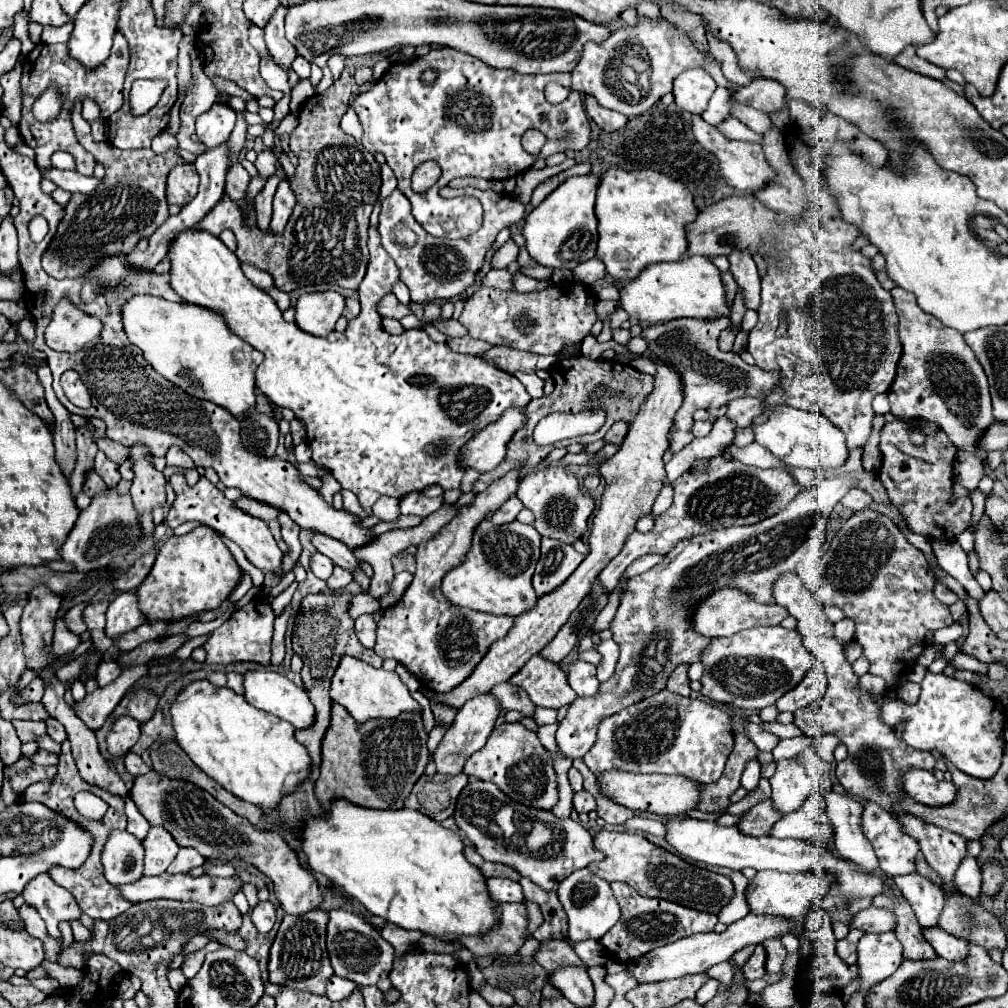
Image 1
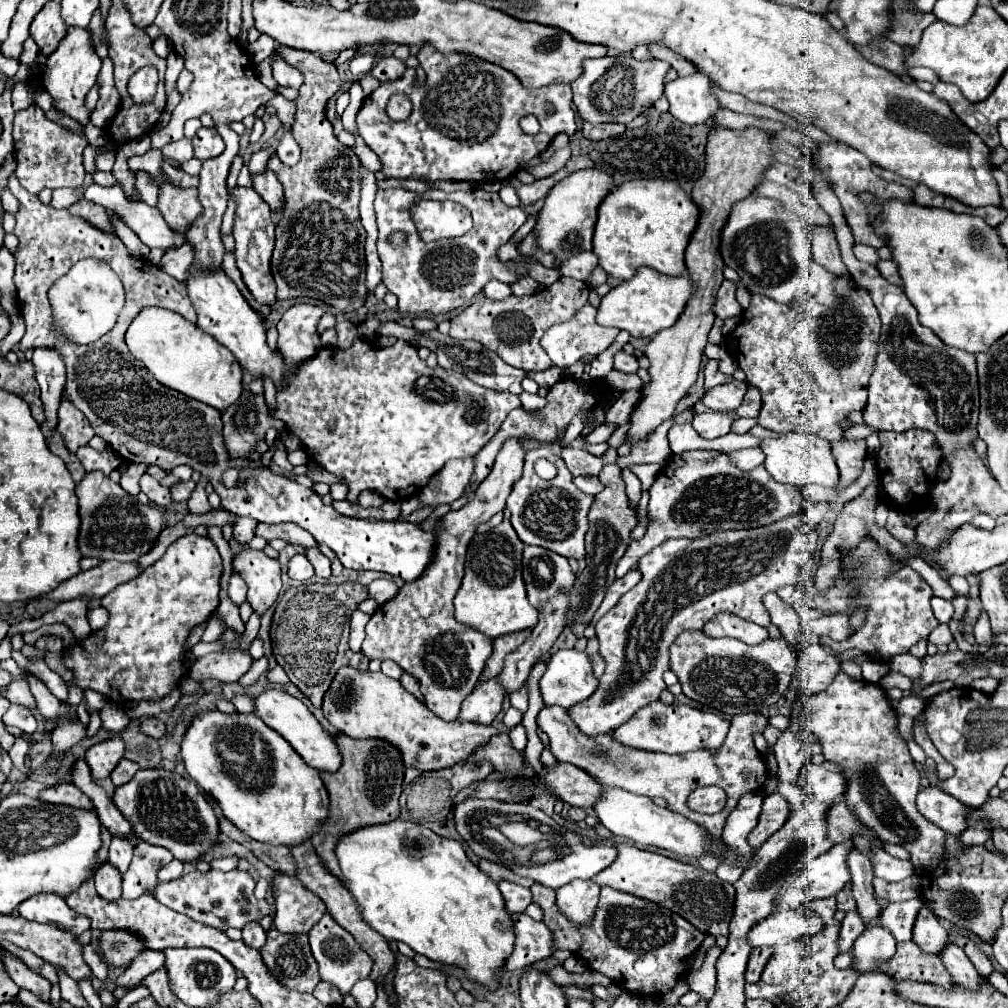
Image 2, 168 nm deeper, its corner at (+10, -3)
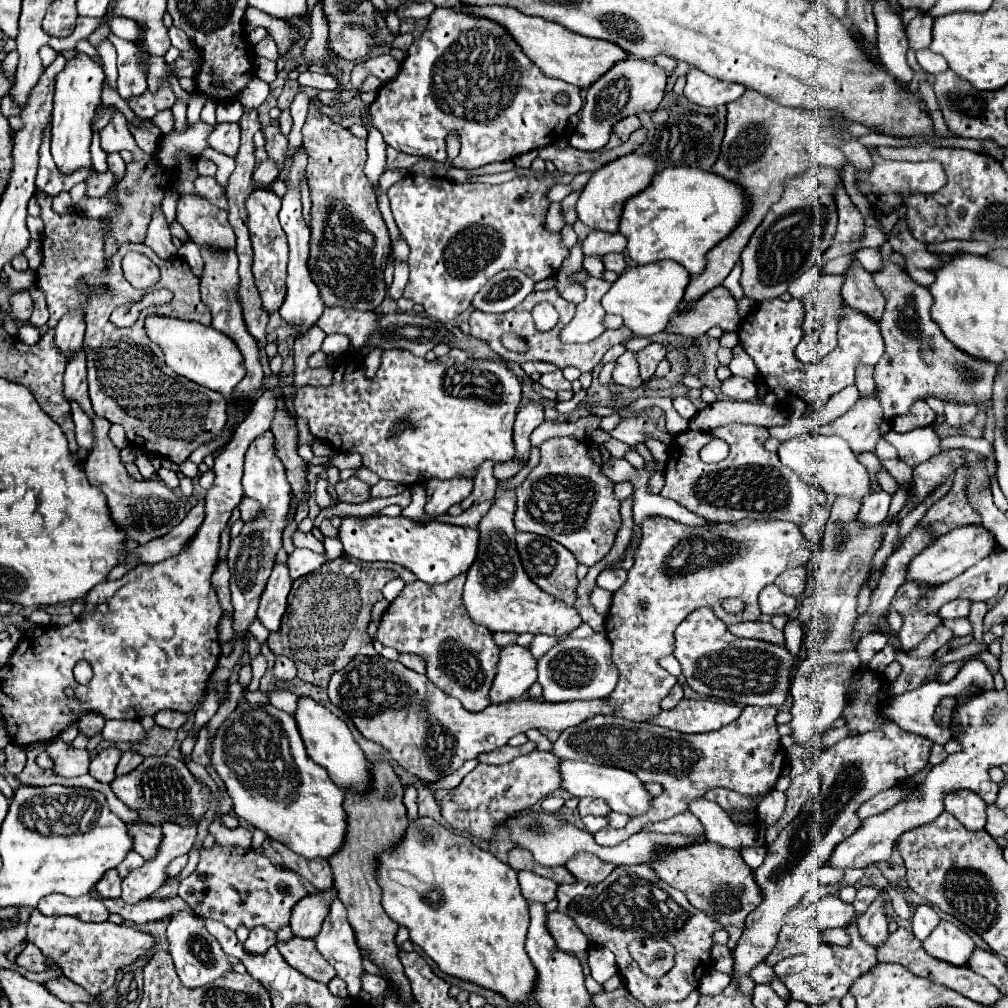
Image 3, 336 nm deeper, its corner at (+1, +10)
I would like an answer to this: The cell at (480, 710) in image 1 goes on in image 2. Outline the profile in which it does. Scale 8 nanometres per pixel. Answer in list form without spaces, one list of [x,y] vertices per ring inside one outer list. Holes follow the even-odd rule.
[[[488,679],[480,683],[474,693],[466,697],[462,703],[458,721],[470,721],[478,725],[490,725],[494,717],[502,711],[502,701],[504,701],[506,691],[498,685],[496,679]]]

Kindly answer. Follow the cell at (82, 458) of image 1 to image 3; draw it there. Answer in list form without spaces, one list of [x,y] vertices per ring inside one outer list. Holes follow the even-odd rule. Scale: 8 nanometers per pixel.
[[[83,348],[79,352],[75,352],[69,360],[67,360],[67,368],[65,368],[65,396],[69,400],[75,400],[83,406],[83,410],[87,412],[87,416],[93,416],[93,408],[91,408],[91,400],[89,400],[89,390],[87,390],[87,356],[83,352]]]

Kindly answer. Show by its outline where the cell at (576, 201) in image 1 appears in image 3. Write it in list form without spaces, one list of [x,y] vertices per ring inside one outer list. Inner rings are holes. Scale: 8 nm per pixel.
[[[639,154],[621,156],[613,164],[607,164],[603,168],[599,168],[591,176],[591,180],[587,182],[583,194],[581,194],[579,202],[577,202],[579,220],[583,224],[595,228],[595,230],[617,232],[619,220],[621,220],[621,212],[623,212],[623,206],[625,206],[625,200],[629,200],[635,194],[643,192],[653,182],[653,176],[655,174],[657,174],[655,160],[651,160],[649,156],[639,156]]]

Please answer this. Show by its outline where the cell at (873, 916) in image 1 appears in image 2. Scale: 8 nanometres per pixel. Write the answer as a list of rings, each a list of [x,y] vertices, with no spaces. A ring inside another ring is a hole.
[[[918,897],[904,903],[890,903],[878,915],[880,927],[888,929],[896,941],[908,941],[912,939],[912,925],[920,907],[922,907],[922,901]]]

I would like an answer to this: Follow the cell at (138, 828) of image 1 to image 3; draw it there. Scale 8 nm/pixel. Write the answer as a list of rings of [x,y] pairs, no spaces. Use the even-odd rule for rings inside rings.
[[[131,850],[131,852],[127,854],[127,858],[117,866],[117,872],[119,872],[119,876],[121,876],[121,878],[125,878],[131,870],[141,868],[141,866],[143,866],[143,862],[145,862],[145,860],[143,860],[137,852],[133,852],[133,850]]]

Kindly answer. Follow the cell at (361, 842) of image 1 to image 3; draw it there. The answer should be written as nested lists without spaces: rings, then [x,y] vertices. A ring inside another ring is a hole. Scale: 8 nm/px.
[[[419,818],[409,824],[403,840],[391,852],[379,856],[379,886],[383,888],[383,908],[399,926],[407,926],[411,942],[439,966],[441,972],[481,988],[501,994],[511,1004],[527,1004],[535,988],[535,966],[525,952],[529,926],[527,900],[521,894],[517,872],[499,862],[491,852],[473,846],[465,836],[439,826],[433,818]],[[403,882],[421,882],[421,892]]]

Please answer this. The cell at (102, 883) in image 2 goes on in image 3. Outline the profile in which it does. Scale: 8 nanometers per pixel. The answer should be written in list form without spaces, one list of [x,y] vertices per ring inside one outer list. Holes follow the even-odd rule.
[[[111,870],[111,872],[105,872],[105,876],[99,880],[99,884],[95,886],[97,894],[101,898],[117,898],[119,892],[121,892],[121,878],[117,874],[117,870]]]

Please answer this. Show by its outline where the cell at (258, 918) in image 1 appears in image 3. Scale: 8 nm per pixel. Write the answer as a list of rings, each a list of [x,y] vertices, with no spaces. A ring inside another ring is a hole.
[[[255,928],[255,930],[251,930],[243,948],[251,954],[263,954],[273,944],[275,944],[275,932],[269,932],[267,928]]]

